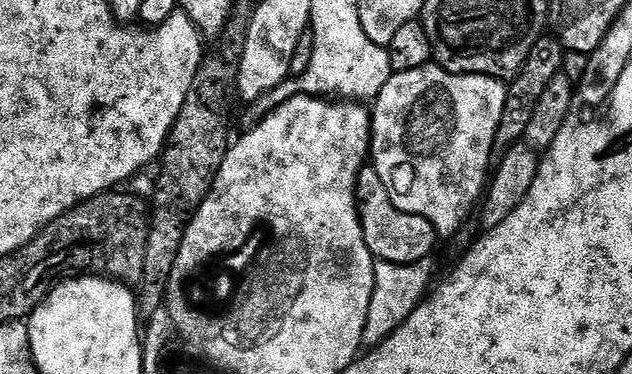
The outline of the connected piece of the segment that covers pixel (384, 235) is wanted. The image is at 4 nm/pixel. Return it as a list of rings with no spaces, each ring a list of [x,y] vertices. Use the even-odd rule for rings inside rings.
[[[368,167],[359,171],[355,195],[358,198],[358,216],[361,221],[364,243],[373,253],[375,260],[392,262],[394,264],[412,264],[429,256],[434,250],[437,234],[428,229],[426,218],[416,214],[406,214],[396,210],[385,192],[374,185],[374,175]]]

